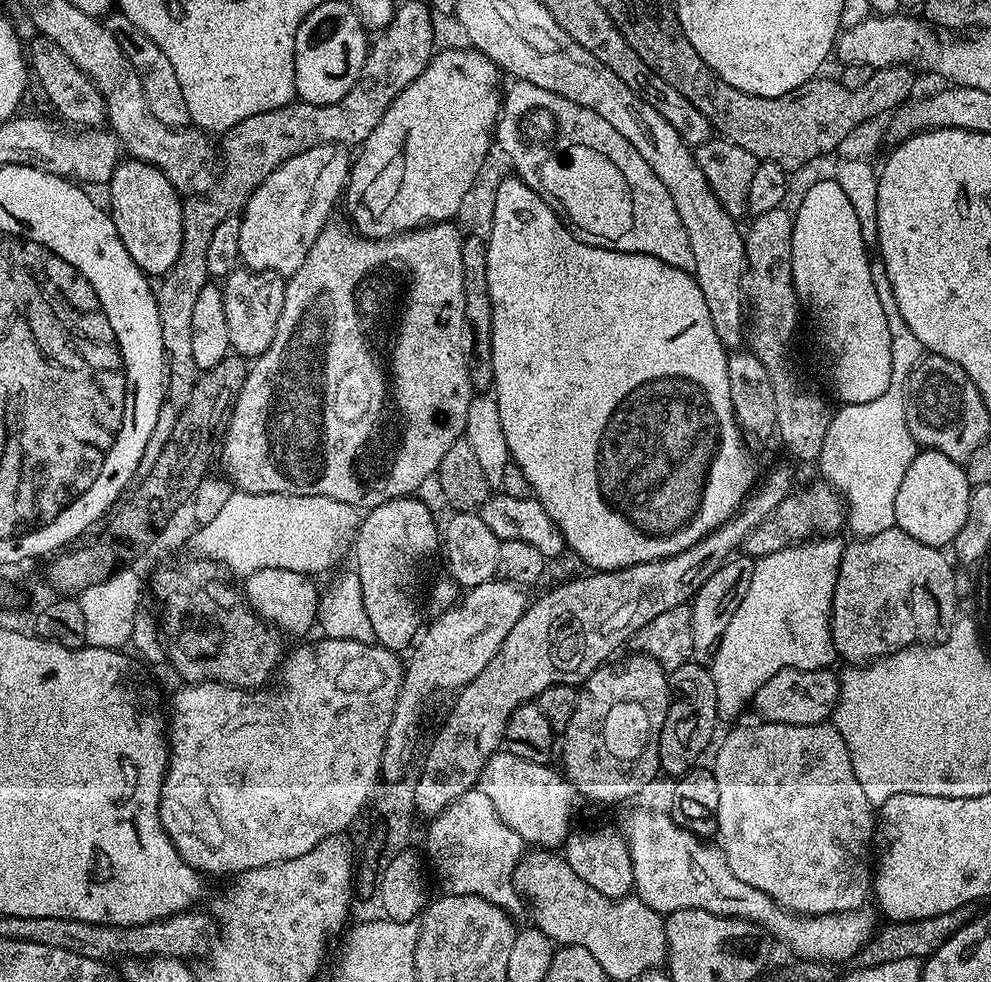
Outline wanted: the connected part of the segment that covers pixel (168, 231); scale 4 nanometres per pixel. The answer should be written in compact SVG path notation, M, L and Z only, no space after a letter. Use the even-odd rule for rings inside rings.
M135 158L121 159L112 179L106 185L112 199L110 215L126 254L149 278L162 278L178 262L178 250L182 250L184 237L184 205L181 193L152 164Z

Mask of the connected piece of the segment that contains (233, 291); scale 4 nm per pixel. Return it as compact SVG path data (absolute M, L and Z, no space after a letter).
M237 266L222 280L226 327L230 329L231 351L237 356L255 358L274 342L274 330L278 330L278 318L282 318L285 277L277 272L253 272Z

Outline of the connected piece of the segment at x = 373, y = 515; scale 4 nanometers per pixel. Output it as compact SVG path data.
M400 497L398 499L392 499L390 502L379 504L376 508L369 509L365 516L361 519L361 523L357 528L356 538L353 540L352 547L352 559L354 558L356 564L354 564L354 571L359 574L359 581L362 584L362 596L363 605L366 608L366 614L369 615L370 624L374 629L374 634L376 636L375 641L380 644L381 647L390 649L395 652L403 652L405 649L407 651L417 639L419 632L422 628L422 623L420 624L420 586L422 584L422 574L424 572L424 564L426 560L430 559L435 550L440 546L440 526L439 523L436 524L436 520L431 512L431 510L420 500L419 497Z

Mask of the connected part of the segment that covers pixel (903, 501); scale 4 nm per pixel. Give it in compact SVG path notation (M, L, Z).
M917 451L902 477L902 486L898 486L898 498L894 498L896 527L910 534L910 538L926 542L926 546L943 549L944 544L955 541L966 522L972 490L967 471L957 461L941 452Z

